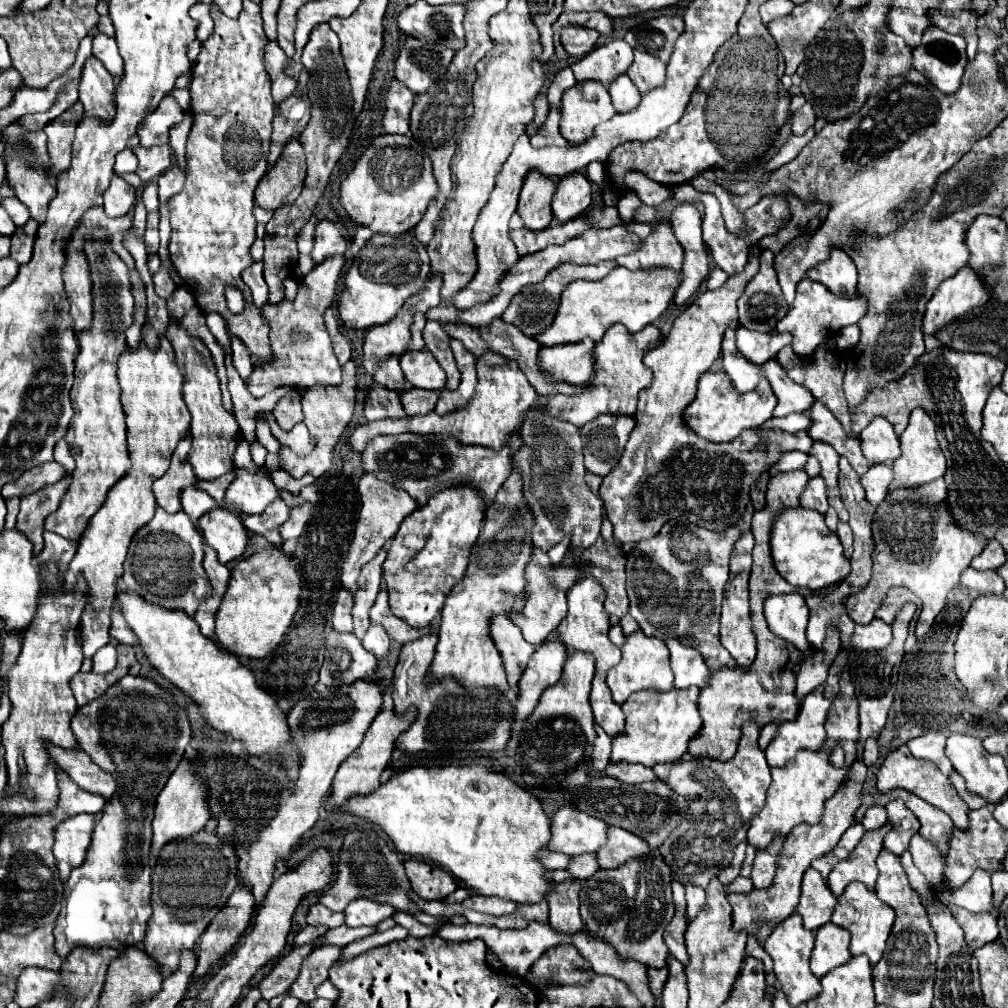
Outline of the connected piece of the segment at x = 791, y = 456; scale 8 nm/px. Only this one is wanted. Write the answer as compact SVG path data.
M797 450L782 455L780 460L770 467L770 478L774 477L778 471L803 469L808 460L808 457L808 454Z

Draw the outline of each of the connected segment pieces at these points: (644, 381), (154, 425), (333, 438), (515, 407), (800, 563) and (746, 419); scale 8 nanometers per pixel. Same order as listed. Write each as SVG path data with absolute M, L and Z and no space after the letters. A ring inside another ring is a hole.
M614 324L606 330L604 338L596 342L592 356L594 356L594 374L586 382L586 392L578 396L564 396L554 394L548 396L544 404L540 404L540 410L544 410L550 416L562 416L562 420L572 422L574 426L582 428L586 422L598 418L600 414L626 414L632 416L636 412L638 392L646 386L650 386L652 372L642 364L642 358L646 354L646 348L660 338L660 330L656 326L644 326L638 332L628 332L622 324Z
M166 336L160 338L160 350L158 352L150 352L144 342L140 344L138 352L128 350L126 354L120 356L118 360L118 380L120 380L120 388L122 388L122 408L126 414L126 438L128 438L128 456L130 456L130 470L126 472L126 476L122 476L114 488L108 492L106 504L92 516L86 532L80 538L80 548L74 556L74 560L70 562L66 574L64 574L64 582L66 588L70 588L70 584L76 584L76 576L82 574L90 586L90 594L88 594L88 606L82 614L82 626L80 626L80 636L82 636L82 648L84 648L84 656L92 658L104 644L108 644L110 640L110 612L112 612L112 604L116 598L116 582L118 578L124 574L124 558L128 554L128 546L132 536L154 518L156 512L156 498L152 494L152 482L162 478L162 472L168 470L170 466L170 458L180 442L182 436L188 434L190 430L190 412L182 400L182 380L184 376L180 374L176 360L174 360L174 348L170 344L170 340Z
M353 360L342 366L342 383L340 386L322 386L322 388L308 388L302 396L302 408L304 408L304 424L308 426L310 434L316 438L316 448L306 458L298 458L290 448L280 448L280 466L290 472L294 478L300 478L304 474L312 474L314 478L320 478L332 464L334 446L338 444L340 434L352 420L356 401L356 365Z
M486 352L476 362L478 370L478 386L474 396L458 410L438 416L436 412L424 416L406 416L406 418L386 418L376 422L366 422L354 430L350 436L350 448L354 452L362 452L362 448L378 434L398 434L398 432L414 432L414 434L450 434L460 440L460 444L478 444L486 448L502 448L502 442L518 424L522 422L524 412L540 398L536 390L526 380L524 372L518 368L514 360L506 356L498 356L496 352Z
M782 508L770 532L770 548L774 568L788 584L796 588L828 588L850 574L850 562L844 556L844 548L838 536L828 530L828 526L824 524L824 516L810 508Z
M708 370L702 374L698 382L698 394L694 402L684 410L684 420L690 426L690 430L694 430L698 436L710 442L730 442L744 428L762 426L766 420L770 420L774 406L776 406L776 396L766 378L758 382L756 390L740 394L724 370Z

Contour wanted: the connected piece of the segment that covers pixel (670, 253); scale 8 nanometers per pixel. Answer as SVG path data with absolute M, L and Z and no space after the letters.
M660 220L654 224L650 236L642 240L638 252L624 254L616 262L630 270L646 270L656 266L678 270L682 266L682 256L684 256L684 250L676 240L670 222Z

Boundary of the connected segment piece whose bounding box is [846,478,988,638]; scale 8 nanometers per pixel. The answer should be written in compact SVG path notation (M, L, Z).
M942 478L924 486L900 488L890 492L874 514L872 538L872 578L858 594L852 594L846 600L848 616L856 624L870 622L888 588L906 586L924 602L916 624L918 638L922 638L932 628L936 616L946 606L948 592L960 582L960 574L970 566L972 558L980 554L988 544L984 536L966 532L956 524L956 520L948 512L946 484Z

